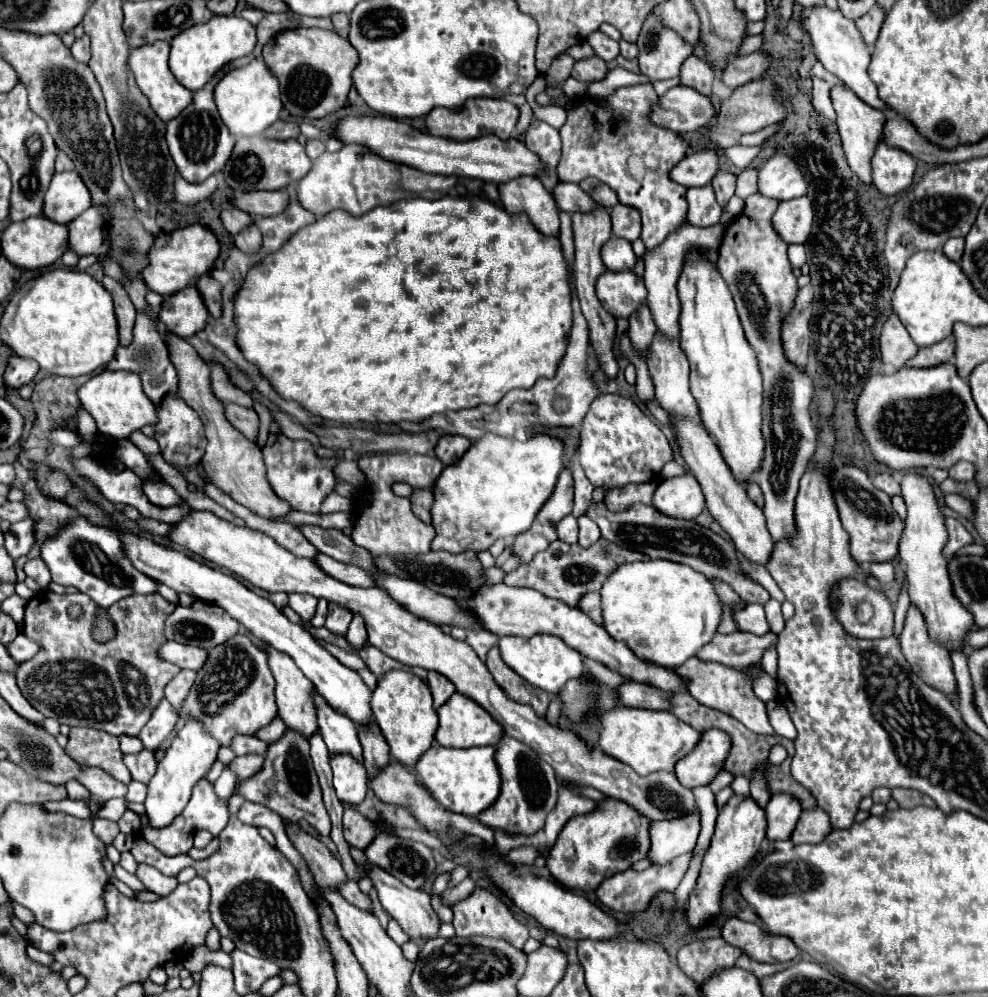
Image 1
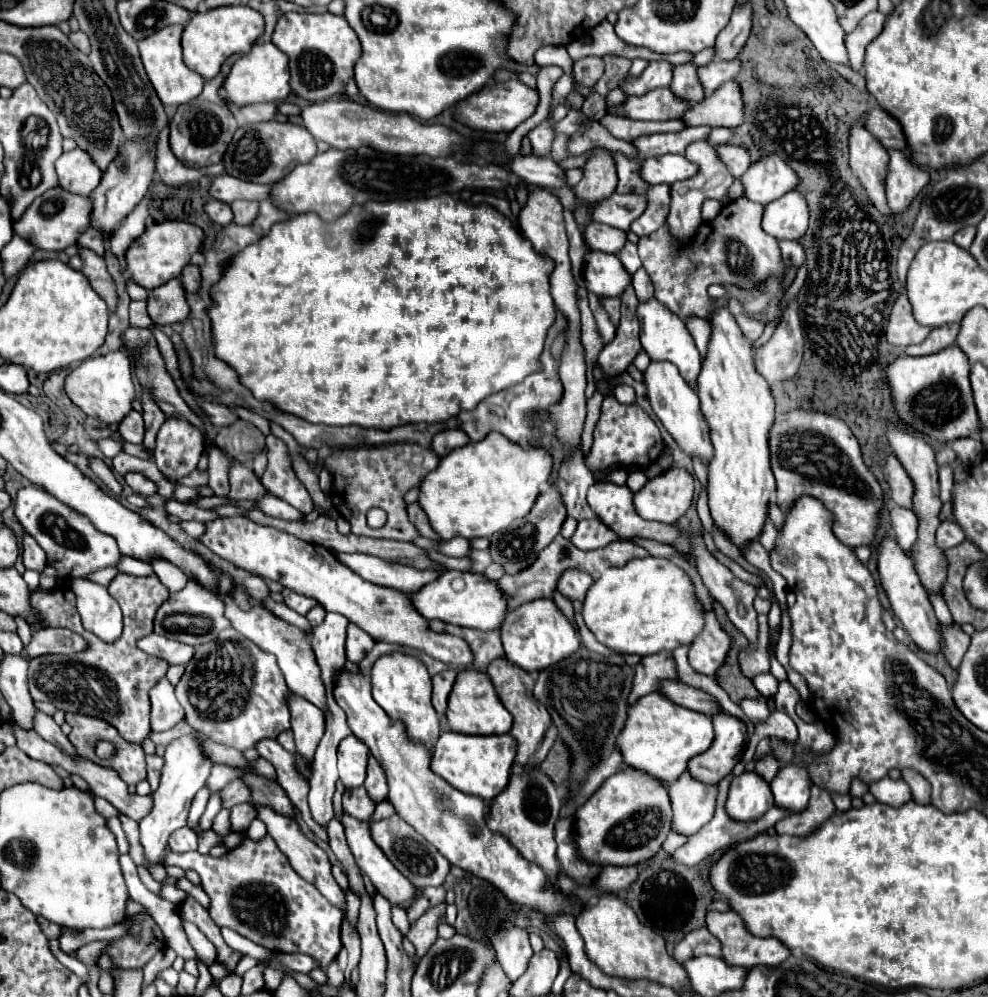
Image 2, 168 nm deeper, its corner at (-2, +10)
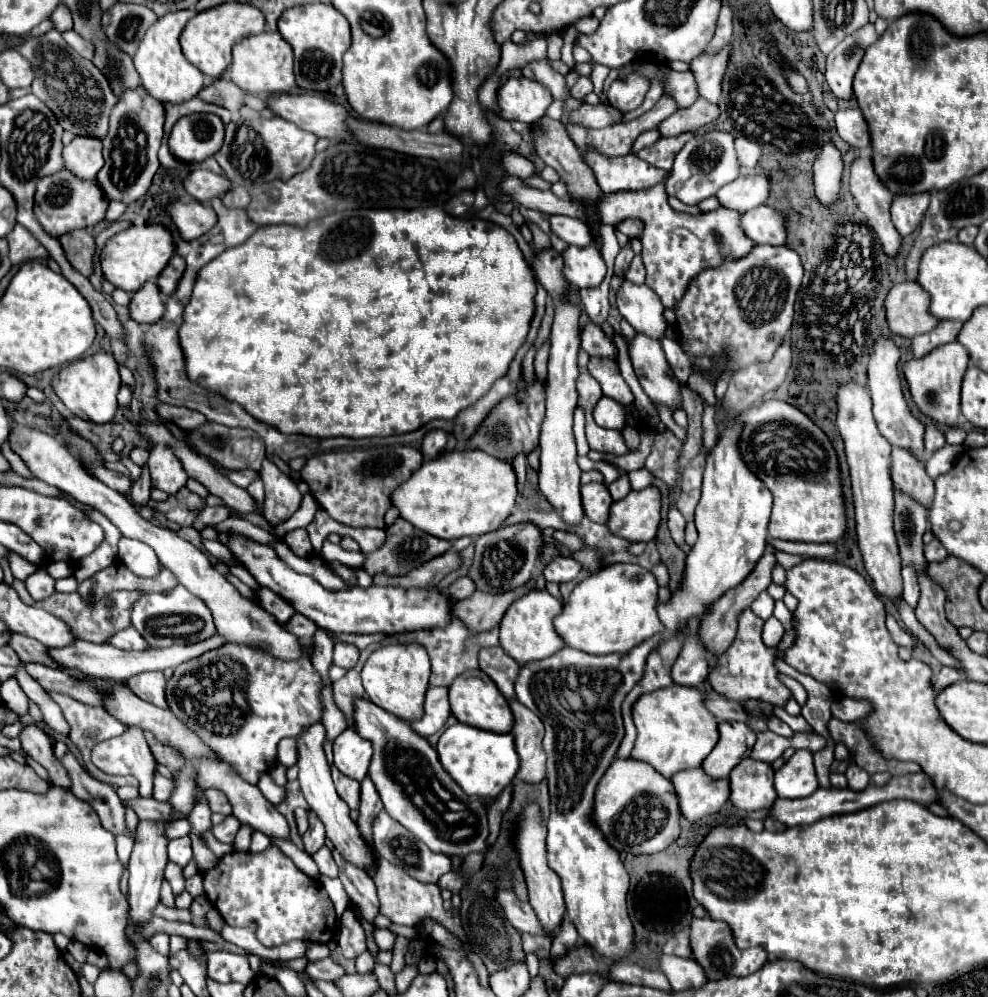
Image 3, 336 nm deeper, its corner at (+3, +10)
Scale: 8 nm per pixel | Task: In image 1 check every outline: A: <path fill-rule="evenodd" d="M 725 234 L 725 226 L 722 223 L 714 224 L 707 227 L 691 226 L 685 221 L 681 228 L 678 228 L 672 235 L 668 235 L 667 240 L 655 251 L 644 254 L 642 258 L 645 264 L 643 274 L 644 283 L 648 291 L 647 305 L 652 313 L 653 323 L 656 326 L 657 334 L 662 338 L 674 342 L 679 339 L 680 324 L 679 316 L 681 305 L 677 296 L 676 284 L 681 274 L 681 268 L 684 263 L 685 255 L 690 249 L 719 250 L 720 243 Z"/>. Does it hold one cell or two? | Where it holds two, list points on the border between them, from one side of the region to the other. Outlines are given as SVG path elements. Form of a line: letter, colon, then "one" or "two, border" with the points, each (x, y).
A: one

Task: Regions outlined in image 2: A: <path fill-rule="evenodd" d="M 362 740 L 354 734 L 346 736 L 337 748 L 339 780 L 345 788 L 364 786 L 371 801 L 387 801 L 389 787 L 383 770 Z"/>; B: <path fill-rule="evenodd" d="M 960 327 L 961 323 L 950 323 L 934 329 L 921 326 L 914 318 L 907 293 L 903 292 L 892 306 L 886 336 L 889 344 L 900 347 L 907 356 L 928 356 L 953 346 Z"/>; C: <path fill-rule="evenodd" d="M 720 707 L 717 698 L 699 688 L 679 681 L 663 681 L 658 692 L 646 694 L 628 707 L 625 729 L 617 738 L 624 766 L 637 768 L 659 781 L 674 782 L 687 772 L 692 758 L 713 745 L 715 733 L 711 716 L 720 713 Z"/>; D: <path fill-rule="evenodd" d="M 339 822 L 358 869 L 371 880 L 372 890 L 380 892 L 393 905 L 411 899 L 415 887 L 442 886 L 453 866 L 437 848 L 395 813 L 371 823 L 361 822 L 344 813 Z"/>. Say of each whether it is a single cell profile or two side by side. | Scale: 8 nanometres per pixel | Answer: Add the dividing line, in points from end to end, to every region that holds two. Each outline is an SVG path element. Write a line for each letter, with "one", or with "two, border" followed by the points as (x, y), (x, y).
A: two, border (369, 755), (366, 770), (363, 785)
B: two, border (933, 329), (920, 342), (910, 344), (904, 350)
C: two, border (658, 691), (675, 703), (710, 716)
D: two, border (370, 823), (369, 828), (373, 841), (382, 850), (387, 859), (415, 886)

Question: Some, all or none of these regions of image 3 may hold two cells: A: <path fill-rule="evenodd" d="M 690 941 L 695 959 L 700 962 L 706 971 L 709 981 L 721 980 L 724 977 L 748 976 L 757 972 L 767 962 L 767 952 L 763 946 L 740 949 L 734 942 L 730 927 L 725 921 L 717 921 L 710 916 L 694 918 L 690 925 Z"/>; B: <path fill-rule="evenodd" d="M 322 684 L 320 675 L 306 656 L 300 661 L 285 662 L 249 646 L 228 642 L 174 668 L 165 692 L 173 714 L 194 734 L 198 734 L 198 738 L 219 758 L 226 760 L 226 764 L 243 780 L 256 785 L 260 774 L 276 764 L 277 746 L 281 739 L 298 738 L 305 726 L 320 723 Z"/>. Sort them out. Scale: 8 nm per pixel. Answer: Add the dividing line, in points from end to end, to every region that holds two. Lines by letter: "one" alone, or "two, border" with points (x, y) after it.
A: one
B: one

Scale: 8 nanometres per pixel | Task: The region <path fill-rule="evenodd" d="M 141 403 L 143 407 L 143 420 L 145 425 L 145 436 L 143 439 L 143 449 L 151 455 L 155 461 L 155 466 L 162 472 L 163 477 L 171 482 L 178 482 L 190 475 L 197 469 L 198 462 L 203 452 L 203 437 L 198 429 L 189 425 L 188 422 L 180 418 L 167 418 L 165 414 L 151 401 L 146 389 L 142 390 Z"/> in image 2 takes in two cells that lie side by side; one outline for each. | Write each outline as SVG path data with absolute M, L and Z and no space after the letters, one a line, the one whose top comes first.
M146 389L142 390L141 403L143 407L143 420L145 425L145 436L143 439L143 449L151 455L155 448L156 435L160 431L162 424L166 420L165 414L151 401Z
M167 418L156 435L151 459L171 482L178 482L197 469L203 452L198 429L180 418Z

